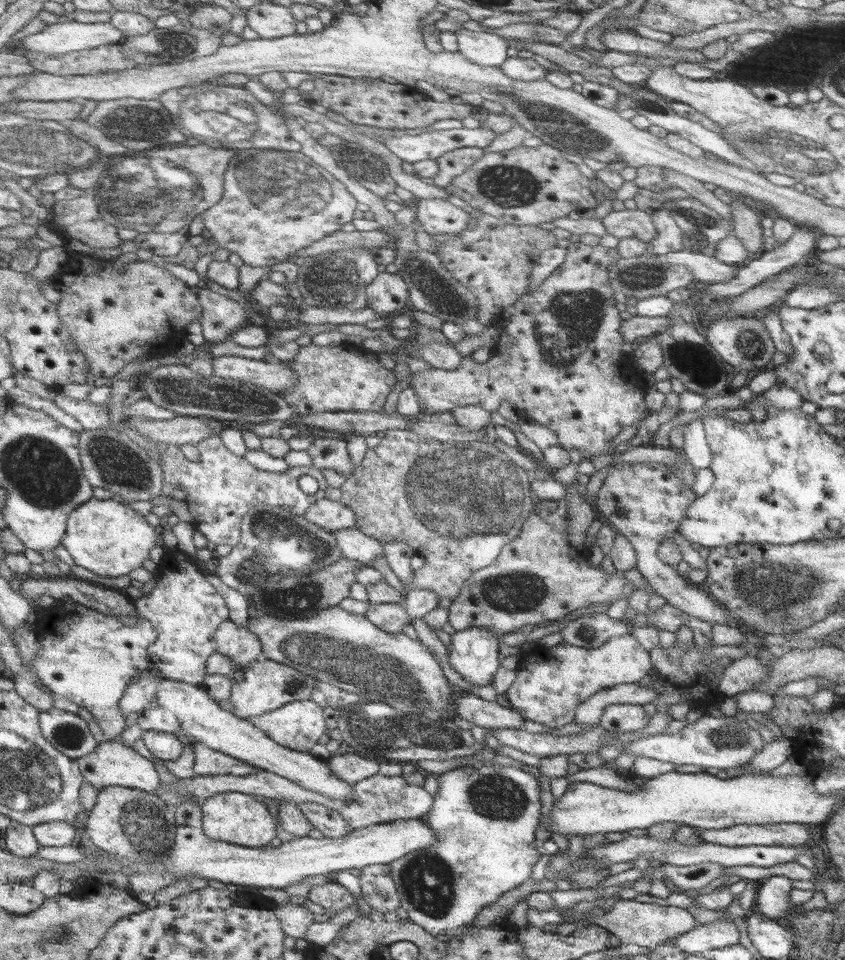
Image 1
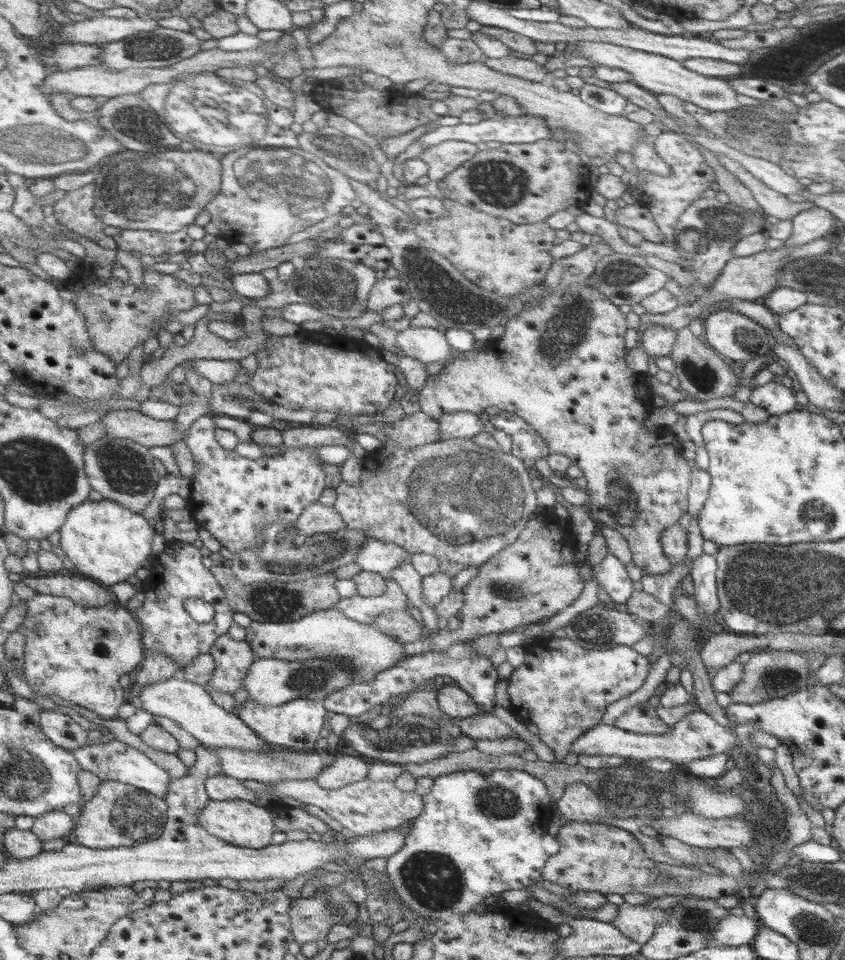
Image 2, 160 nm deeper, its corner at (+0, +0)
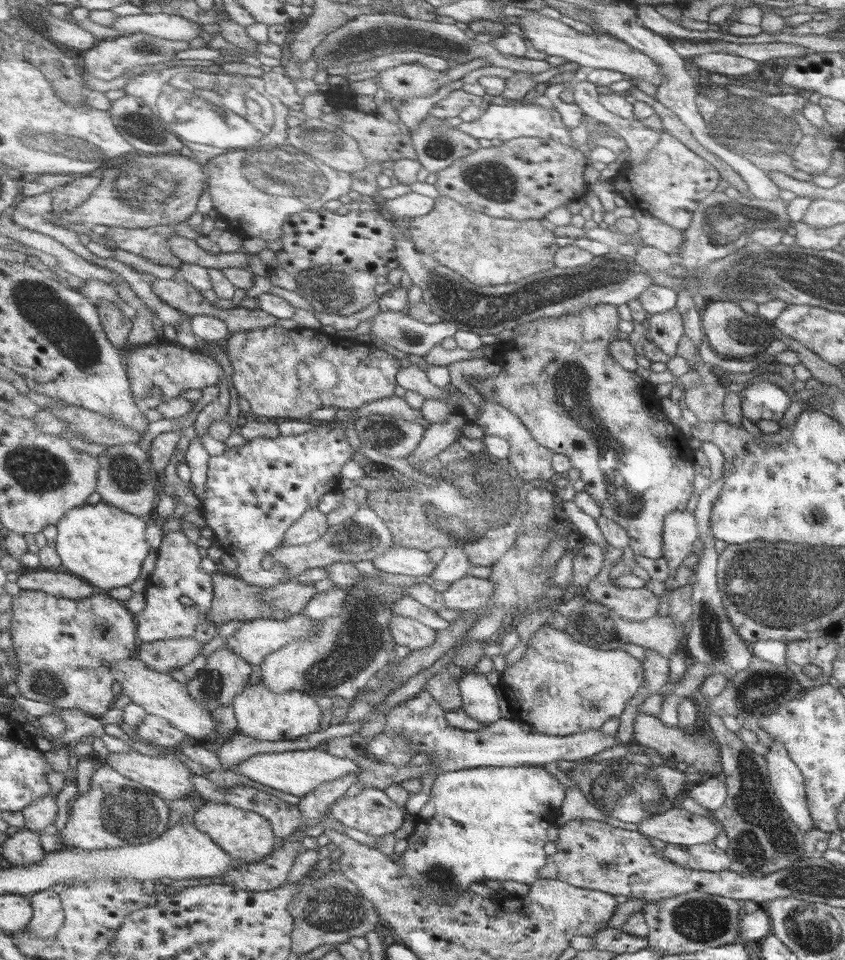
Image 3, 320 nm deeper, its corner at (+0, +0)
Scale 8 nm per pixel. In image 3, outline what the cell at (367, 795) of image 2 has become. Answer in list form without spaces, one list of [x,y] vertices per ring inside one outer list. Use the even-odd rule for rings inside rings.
[[[366,788],[357,796],[342,796],[329,806],[329,813],[344,827],[356,828],[370,836],[384,836],[398,830],[407,812],[377,788]]]

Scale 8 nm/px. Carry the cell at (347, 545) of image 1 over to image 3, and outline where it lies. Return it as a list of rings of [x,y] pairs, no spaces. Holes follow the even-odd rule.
[[[400,546],[386,551],[372,561],[378,571],[404,576],[428,577],[434,573],[437,564],[428,558],[428,552]]]

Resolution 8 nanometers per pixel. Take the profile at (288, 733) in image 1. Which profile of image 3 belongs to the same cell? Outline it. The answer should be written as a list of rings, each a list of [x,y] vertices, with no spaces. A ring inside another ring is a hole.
[[[262,681],[248,685],[246,690],[237,696],[233,705],[239,720],[239,730],[258,740],[296,740],[304,734],[312,734],[318,730],[318,704],[308,694],[302,694],[302,691],[292,689],[277,693]]]

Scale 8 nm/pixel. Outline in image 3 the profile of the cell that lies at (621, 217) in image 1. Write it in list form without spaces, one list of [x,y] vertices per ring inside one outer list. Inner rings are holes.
[[[635,209],[631,212],[639,222],[636,234],[641,237],[645,246],[653,246],[658,250],[663,250],[673,258],[679,254],[679,248],[685,241],[683,229],[674,228],[648,212]]]

